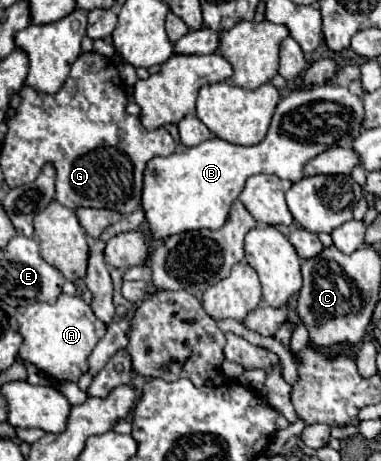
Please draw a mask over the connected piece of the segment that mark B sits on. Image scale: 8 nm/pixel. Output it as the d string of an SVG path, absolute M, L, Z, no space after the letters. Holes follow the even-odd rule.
M331 82L317 84L317 86L301 86L297 90L291 90L285 98L281 98L281 102L275 108L273 122L269 126L269 132L267 132L265 140L255 144L255 146L239 146L239 144L231 144L231 142L221 140L221 138L211 138L211 140L201 142L199 146L175 152L167 158L153 158L147 166L147 172L145 172L145 186L143 186L143 200L141 200L153 236L155 238L167 238L167 236L189 232L189 230L201 230L201 228L217 230L217 228L221 228L227 220L231 204L243 192L249 176L253 176L253 174L275 174L275 176L291 180L291 182L301 180L305 176L305 164L309 160L313 160L313 156L319 156L321 152L325 152L331 146L349 148L353 144L353 140L365 128L363 126L363 114L365 114L365 110L363 110L361 96L351 94L349 88L343 88L343 86L337 86L337 84L331 84ZM325 102L339 104L343 110L341 112L339 110L331 112L329 106L323 106L323 112L317 112L315 108L319 108L319 104L325 104Z

